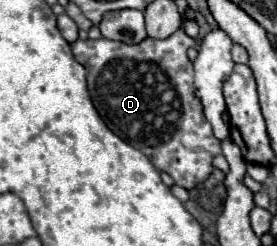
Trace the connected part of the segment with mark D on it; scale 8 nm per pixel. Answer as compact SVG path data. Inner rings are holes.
M179 28L169 38L145 38L139 44L123 44L117 40L75 40L71 50L79 64L87 70L87 86L103 122L127 144L141 150L157 170L167 172L177 186L191 190L205 182L213 172L213 158L221 154L221 142L213 136L211 124L203 114L201 100L193 84L193 62L187 58L187 48L197 46L197 40Z

